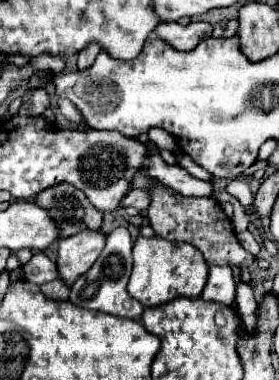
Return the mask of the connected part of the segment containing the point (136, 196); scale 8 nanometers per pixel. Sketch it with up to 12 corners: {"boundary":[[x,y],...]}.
{"boundary":[[132,189],[122,201],[144,213],[150,205],[150,193]]}

